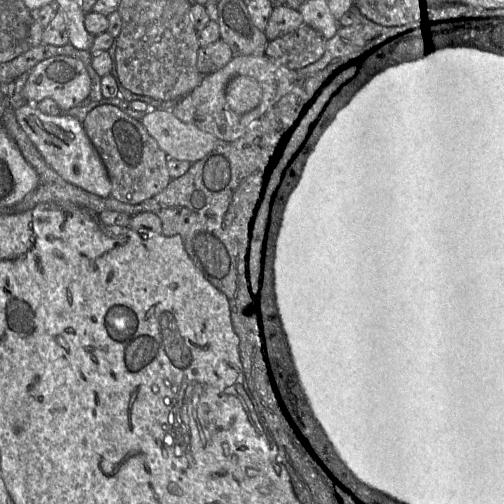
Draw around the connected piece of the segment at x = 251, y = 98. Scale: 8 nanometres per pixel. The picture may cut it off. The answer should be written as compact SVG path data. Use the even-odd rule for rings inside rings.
M246 75L233 76L225 87L225 100L232 111L245 114L261 101L262 88L259 82Z

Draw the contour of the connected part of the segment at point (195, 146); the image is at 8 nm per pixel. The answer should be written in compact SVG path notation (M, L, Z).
M154 109L143 116L141 123L158 146L176 160L197 162L218 145L216 136L184 123L170 111Z

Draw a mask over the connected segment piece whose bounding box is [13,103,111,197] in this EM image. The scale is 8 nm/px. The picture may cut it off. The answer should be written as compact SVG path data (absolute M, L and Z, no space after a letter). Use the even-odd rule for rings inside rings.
M25 103L13 110L18 124L46 163L64 180L98 196L111 196L107 169L78 119L64 113L56 116L44 114L33 103Z

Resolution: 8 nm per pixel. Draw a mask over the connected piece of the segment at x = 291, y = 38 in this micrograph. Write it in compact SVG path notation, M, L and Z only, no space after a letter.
M307 24L268 41L265 55L291 70L299 70L317 61L325 51L326 39Z

